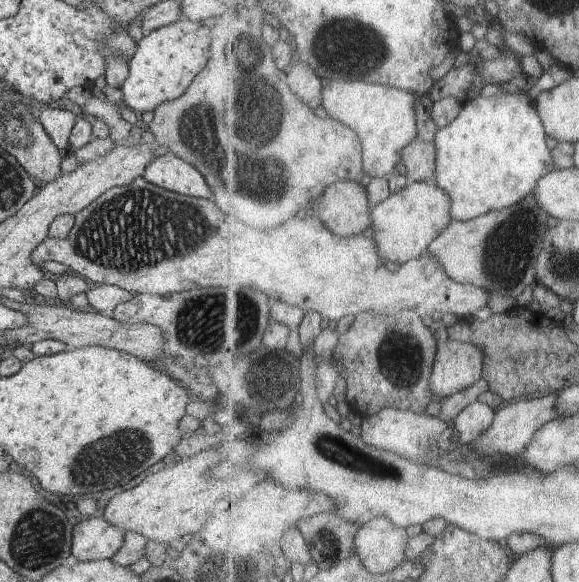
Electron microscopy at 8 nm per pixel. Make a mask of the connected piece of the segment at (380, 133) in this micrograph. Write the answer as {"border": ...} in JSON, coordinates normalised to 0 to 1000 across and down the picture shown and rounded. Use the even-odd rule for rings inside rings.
{"border":[[[632,139],[575,141],[560,156],[560,184],[565,198],[582,203],[606,216],[625,237],[629,249],[629,278],[632,297],[642,306],[675,304],[684,299],[682,289],[693,282],[696,261],[725,234],[722,213],[722,163],[712,156],[679,149],[677,146],[658,146],[656,143],[637,143]]]}

